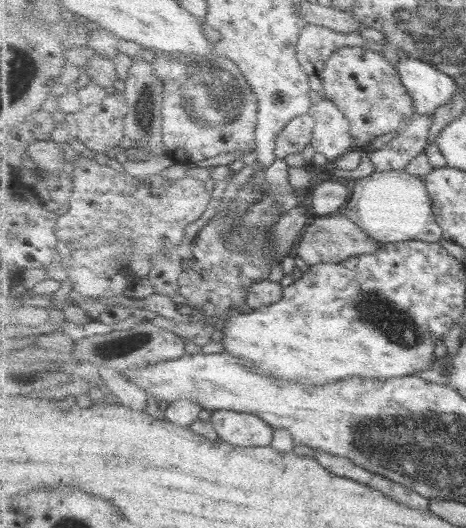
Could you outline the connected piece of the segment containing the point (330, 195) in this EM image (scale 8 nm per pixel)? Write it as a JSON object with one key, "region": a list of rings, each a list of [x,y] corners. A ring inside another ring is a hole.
{"region":[[[324,180],[317,185],[313,192],[311,205],[313,213],[318,216],[327,216],[341,212],[351,196],[351,189],[337,180]]]}

